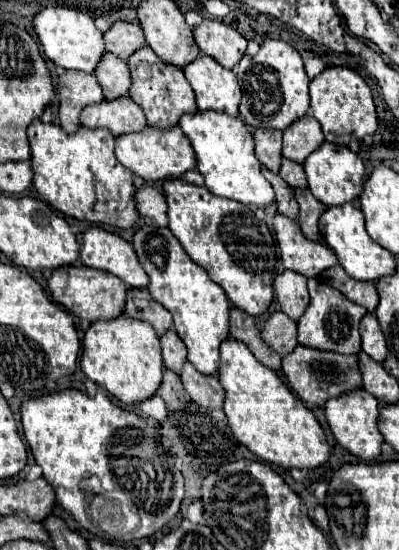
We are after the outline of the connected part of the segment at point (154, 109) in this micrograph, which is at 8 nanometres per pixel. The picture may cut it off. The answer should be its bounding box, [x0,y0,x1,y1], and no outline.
[128,47,196,129]

